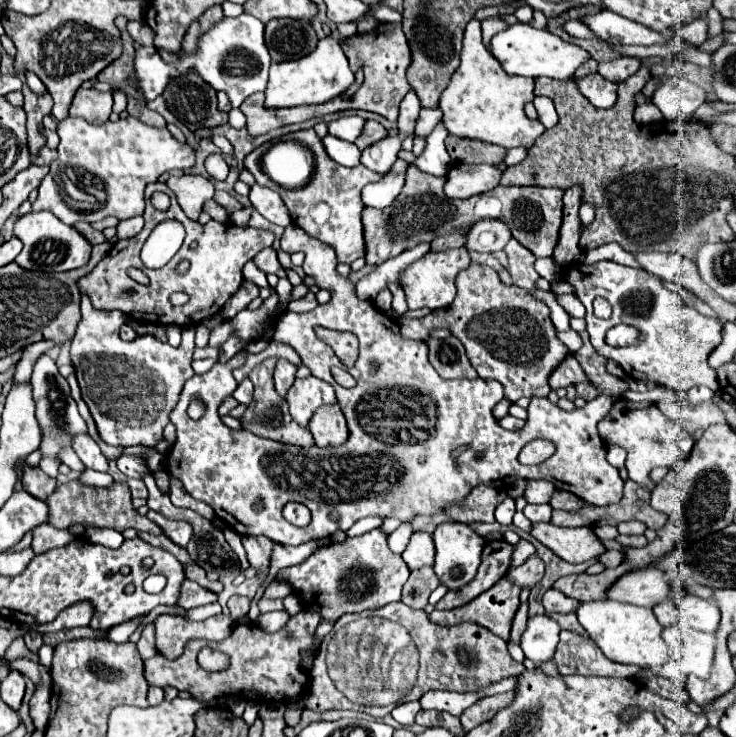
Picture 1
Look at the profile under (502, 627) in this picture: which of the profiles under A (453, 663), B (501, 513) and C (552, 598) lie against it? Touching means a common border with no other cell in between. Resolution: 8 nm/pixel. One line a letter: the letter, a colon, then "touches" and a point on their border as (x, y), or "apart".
A: touches (466, 621)
B: apart
C: apart

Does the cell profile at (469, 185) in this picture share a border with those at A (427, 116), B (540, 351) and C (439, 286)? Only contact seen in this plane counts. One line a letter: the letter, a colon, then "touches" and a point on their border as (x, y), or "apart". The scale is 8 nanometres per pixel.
A: apart
B: apart
C: apart

